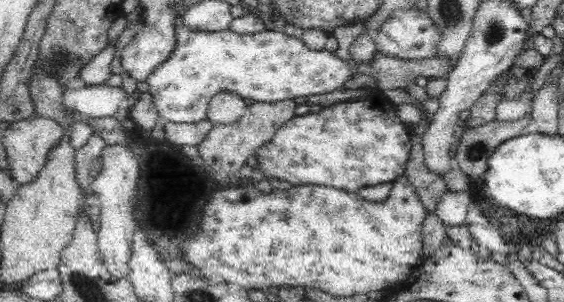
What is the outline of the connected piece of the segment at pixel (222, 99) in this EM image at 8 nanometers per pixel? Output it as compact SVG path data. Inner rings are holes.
M220 90L210 100L206 117L212 125L231 124L242 117L246 111L242 96L230 90Z

